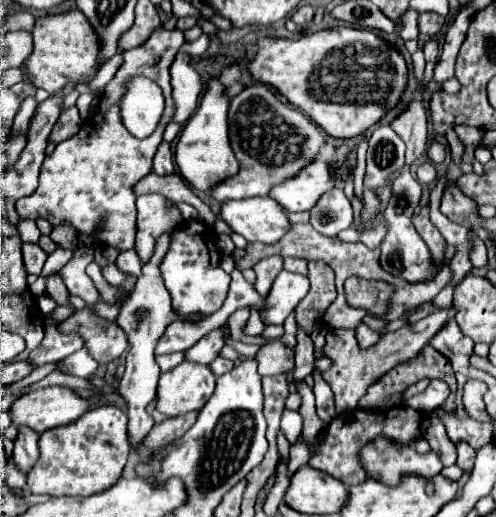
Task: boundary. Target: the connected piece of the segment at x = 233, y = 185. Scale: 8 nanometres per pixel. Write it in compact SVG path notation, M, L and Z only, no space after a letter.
M251 84L243 88L229 104L229 140L231 140L235 158L239 160L239 172L235 176L221 180L209 190L217 202L241 200L251 196L267 196L269 188L273 188L287 176L293 176L295 172L299 172L299 168L303 168L303 164L309 164L317 156L325 136L323 132L315 130L315 124L311 124L309 116L303 116L303 112L295 110L287 102L281 102L279 94L273 92L273 88L267 88L265 84Z

